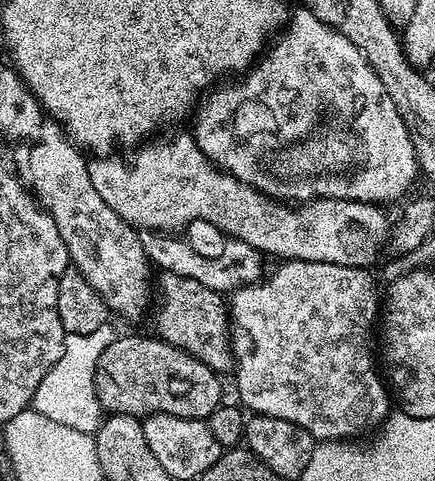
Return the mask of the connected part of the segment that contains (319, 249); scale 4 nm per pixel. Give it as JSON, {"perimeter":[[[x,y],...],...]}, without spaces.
{"perimeter":[[[190,131],[175,136],[172,140],[152,139],[143,142],[134,149],[127,161],[119,154],[99,154],[88,159],[89,179],[97,194],[114,210],[119,217],[137,230],[150,230],[159,233],[178,233],[178,228],[200,220],[203,224],[212,224],[224,237],[240,239],[262,253],[264,257],[279,256],[280,261],[304,260],[305,262],[329,262],[337,266],[350,268],[372,267],[371,263],[384,251],[389,239],[389,220],[384,209],[377,204],[366,204],[356,200],[334,200],[320,198],[299,202],[292,206],[287,202],[272,200],[256,188],[250,188],[235,176],[220,170],[195,144]]]}

